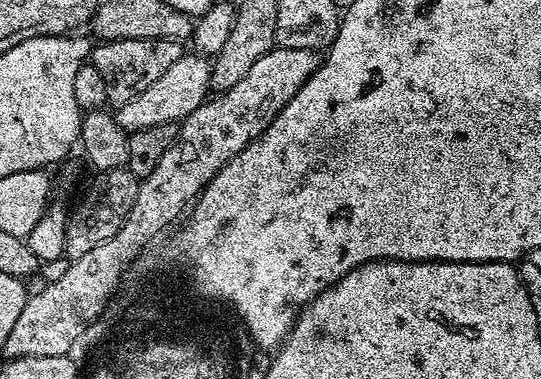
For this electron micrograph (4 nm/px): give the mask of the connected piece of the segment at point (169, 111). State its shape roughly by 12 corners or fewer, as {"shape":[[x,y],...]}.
{"shape":[[184,52],[113,116],[127,132],[181,123],[208,100],[211,61]]}

